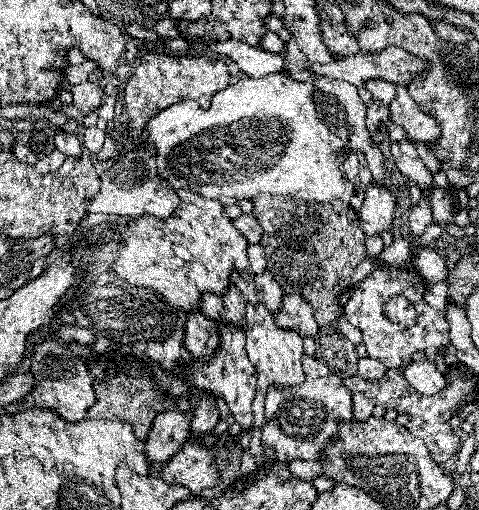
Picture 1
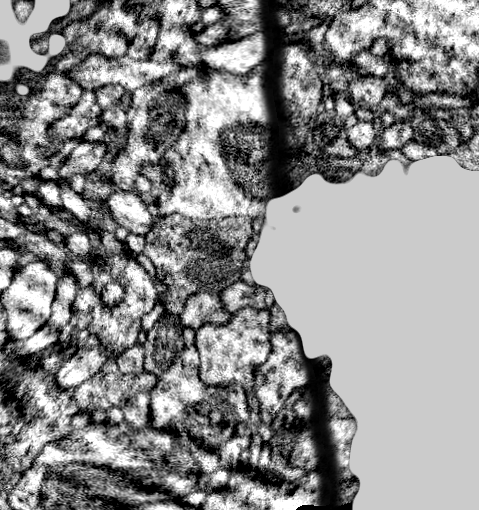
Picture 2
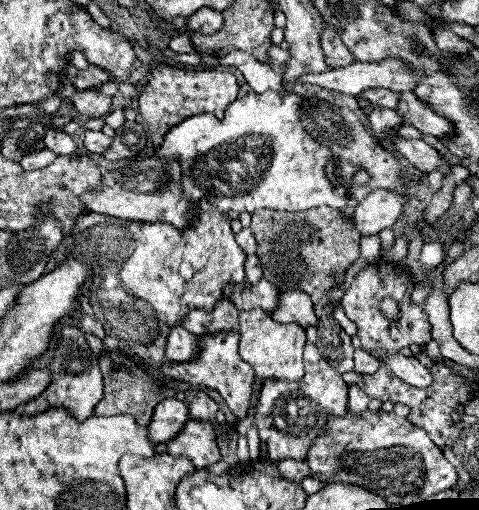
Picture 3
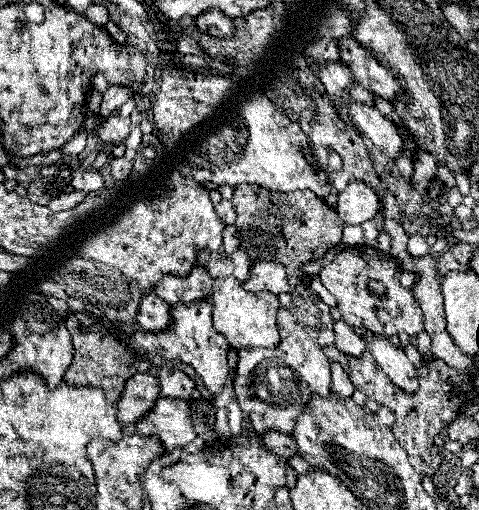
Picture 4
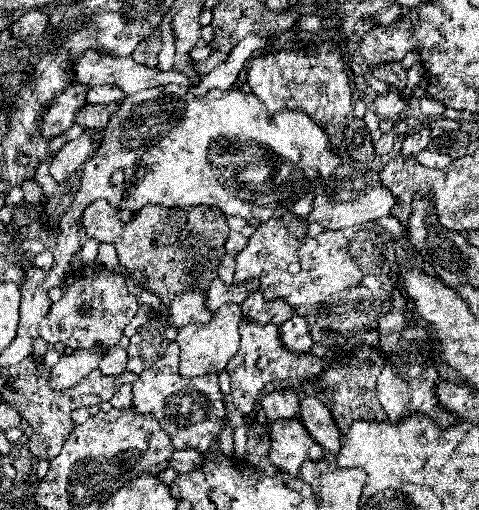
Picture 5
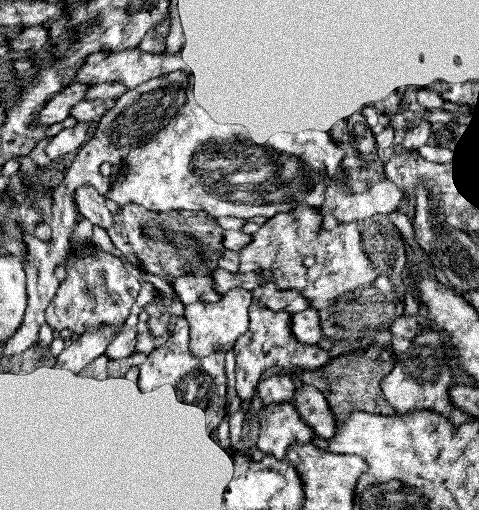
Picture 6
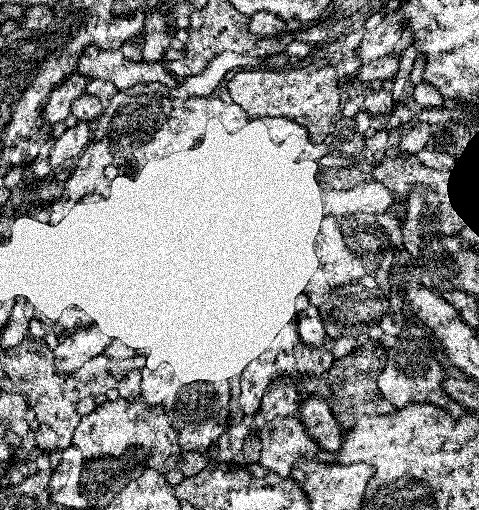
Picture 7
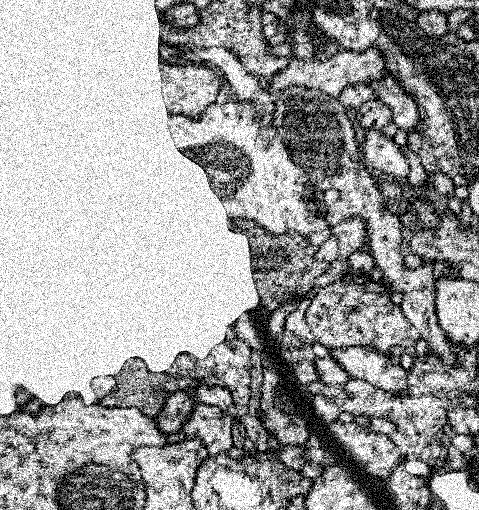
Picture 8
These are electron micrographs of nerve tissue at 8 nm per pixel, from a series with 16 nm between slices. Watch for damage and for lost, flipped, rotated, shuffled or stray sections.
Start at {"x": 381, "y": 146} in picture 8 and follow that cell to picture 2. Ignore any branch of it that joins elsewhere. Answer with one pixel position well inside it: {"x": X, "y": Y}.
{"x": 86, "y": 157}

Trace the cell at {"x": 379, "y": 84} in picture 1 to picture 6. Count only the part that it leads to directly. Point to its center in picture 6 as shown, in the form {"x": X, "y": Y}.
{"x": 110, "y": 91}

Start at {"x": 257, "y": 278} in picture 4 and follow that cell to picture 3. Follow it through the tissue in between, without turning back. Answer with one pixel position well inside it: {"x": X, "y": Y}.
{"x": 294, "y": 307}

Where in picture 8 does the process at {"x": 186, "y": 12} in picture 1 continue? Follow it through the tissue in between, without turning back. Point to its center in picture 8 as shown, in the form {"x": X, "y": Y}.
{"x": 184, "y": 16}

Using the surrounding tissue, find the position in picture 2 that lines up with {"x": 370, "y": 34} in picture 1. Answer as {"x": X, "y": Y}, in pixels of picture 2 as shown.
{"x": 114, "y": 39}

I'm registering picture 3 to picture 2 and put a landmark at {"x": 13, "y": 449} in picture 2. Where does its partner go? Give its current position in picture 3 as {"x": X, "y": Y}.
{"x": 454, "y": 432}

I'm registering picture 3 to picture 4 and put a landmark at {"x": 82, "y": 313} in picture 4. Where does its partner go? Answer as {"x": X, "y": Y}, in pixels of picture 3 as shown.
{"x": 114, "y": 350}

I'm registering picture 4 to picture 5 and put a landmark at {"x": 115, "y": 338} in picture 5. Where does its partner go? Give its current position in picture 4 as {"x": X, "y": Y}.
{"x": 343, "y": 309}

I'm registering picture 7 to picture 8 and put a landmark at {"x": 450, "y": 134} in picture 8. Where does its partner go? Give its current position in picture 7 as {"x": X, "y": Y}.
{"x": 14, "y": 125}

